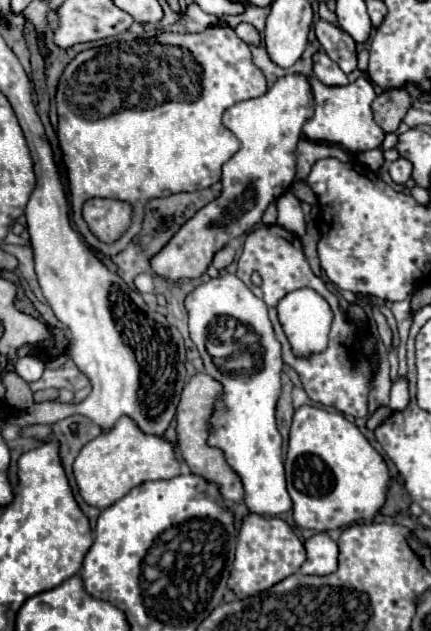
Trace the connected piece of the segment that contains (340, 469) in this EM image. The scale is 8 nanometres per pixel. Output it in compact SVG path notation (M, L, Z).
M302 406L296 410L290 426L290 454L286 454L286 482L288 492L294 502L294 522L300 528L310 528L318 532L344 528L356 522L372 522L388 496L390 472L384 458L370 446L356 424L348 422L340 412L330 412L324 408Z

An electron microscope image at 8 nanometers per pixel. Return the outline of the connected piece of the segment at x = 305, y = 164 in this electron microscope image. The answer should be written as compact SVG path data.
M302 138L298 142L298 150L296 150L296 178L306 180L306 176L310 174L312 164L316 160L328 158L328 156L336 156L342 162L350 162L354 158L352 152L348 152L340 146L324 144L324 142L310 142L308 138Z

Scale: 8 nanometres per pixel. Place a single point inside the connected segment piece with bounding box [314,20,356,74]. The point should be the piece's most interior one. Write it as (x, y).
(338, 44)

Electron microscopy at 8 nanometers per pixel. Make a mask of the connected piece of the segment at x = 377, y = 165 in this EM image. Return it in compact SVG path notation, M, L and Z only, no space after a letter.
M376 148L376 150L368 150L368 152L360 152L360 154L358 154L358 160L360 160L362 164L366 164L368 168L372 168L374 172L378 172L378 170L382 168L382 164L384 164L382 150L380 150L380 148Z

